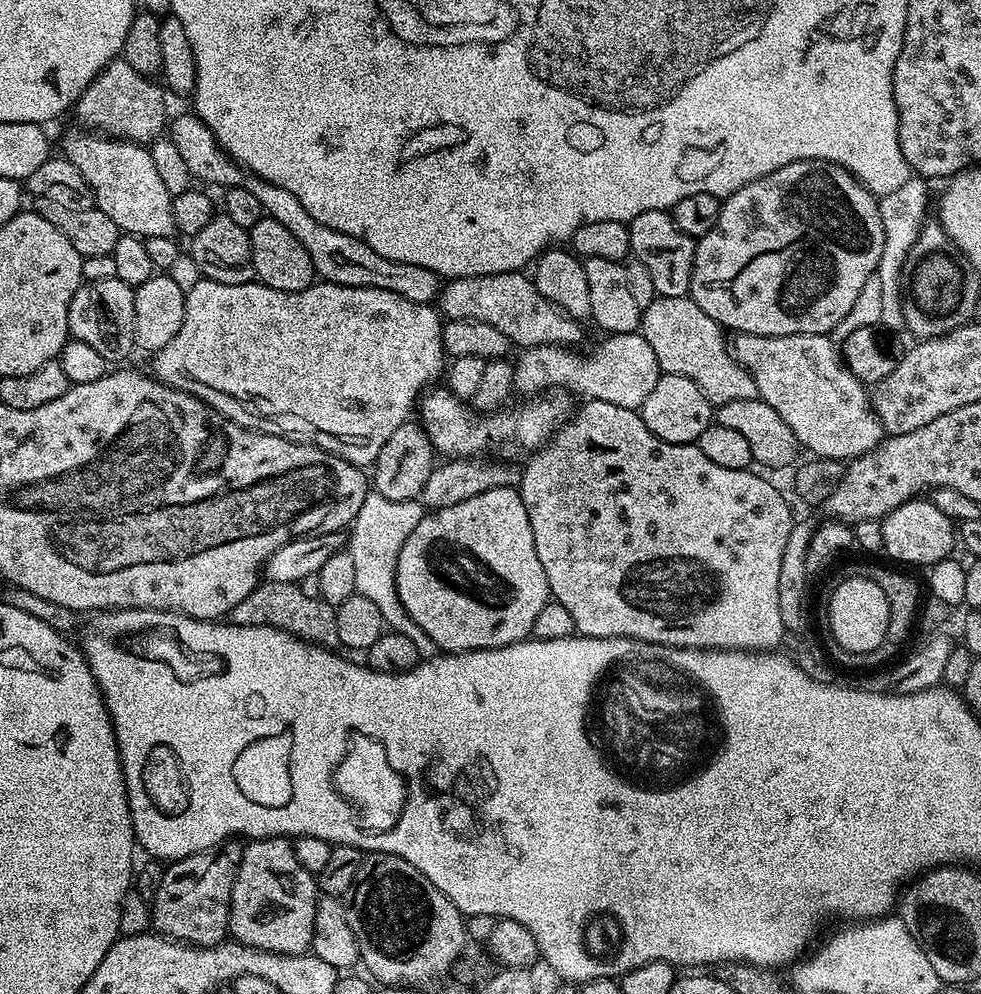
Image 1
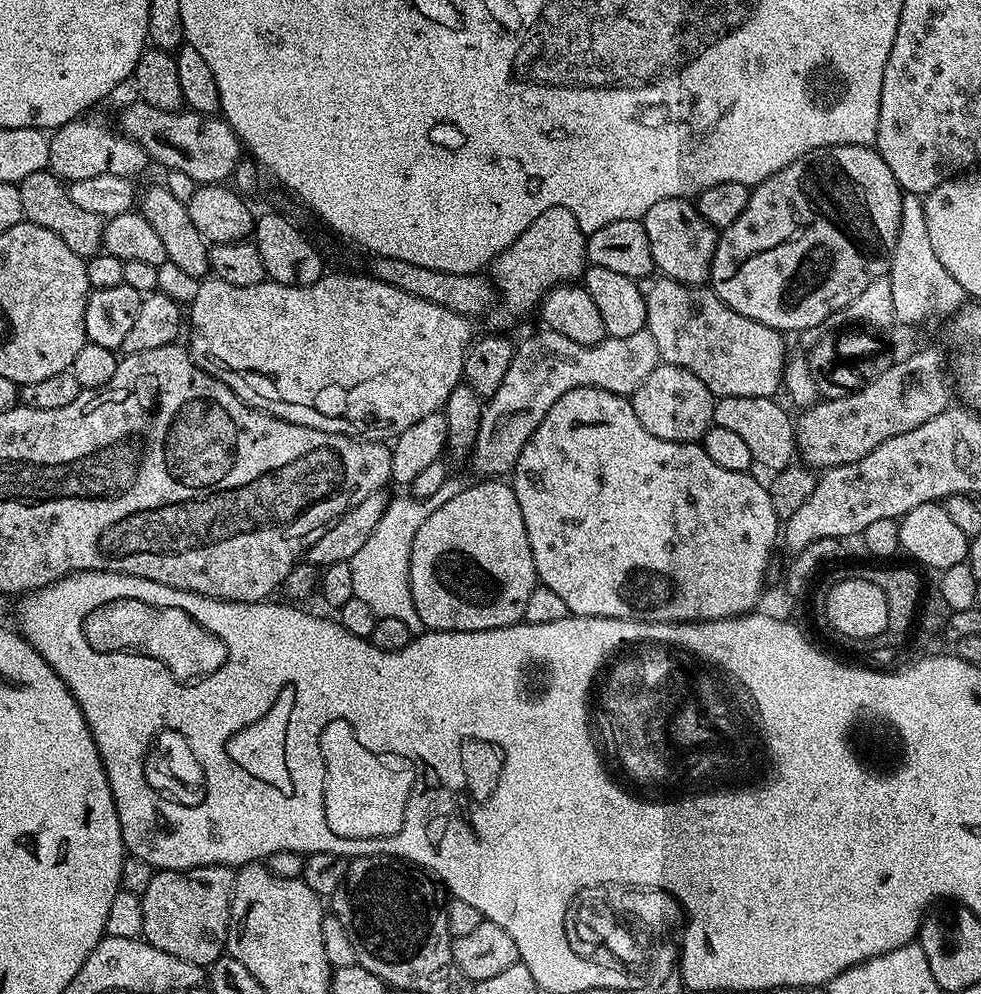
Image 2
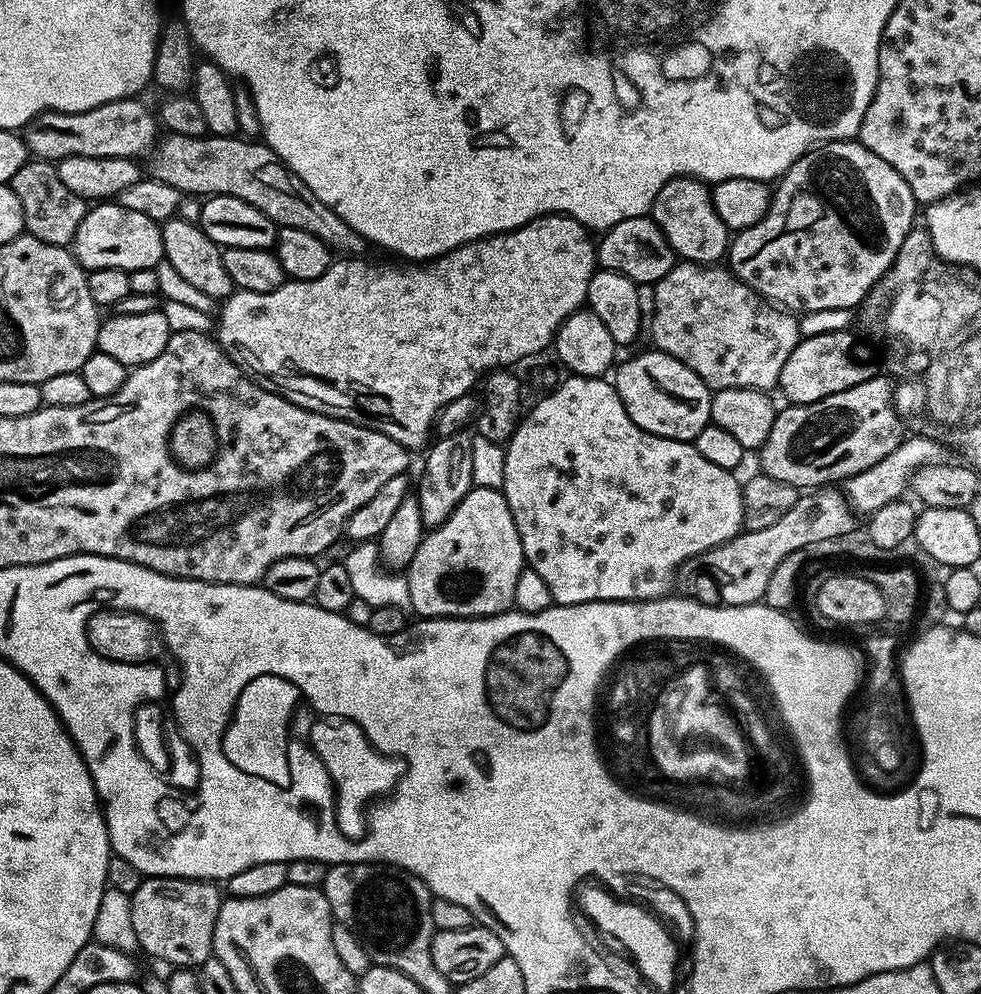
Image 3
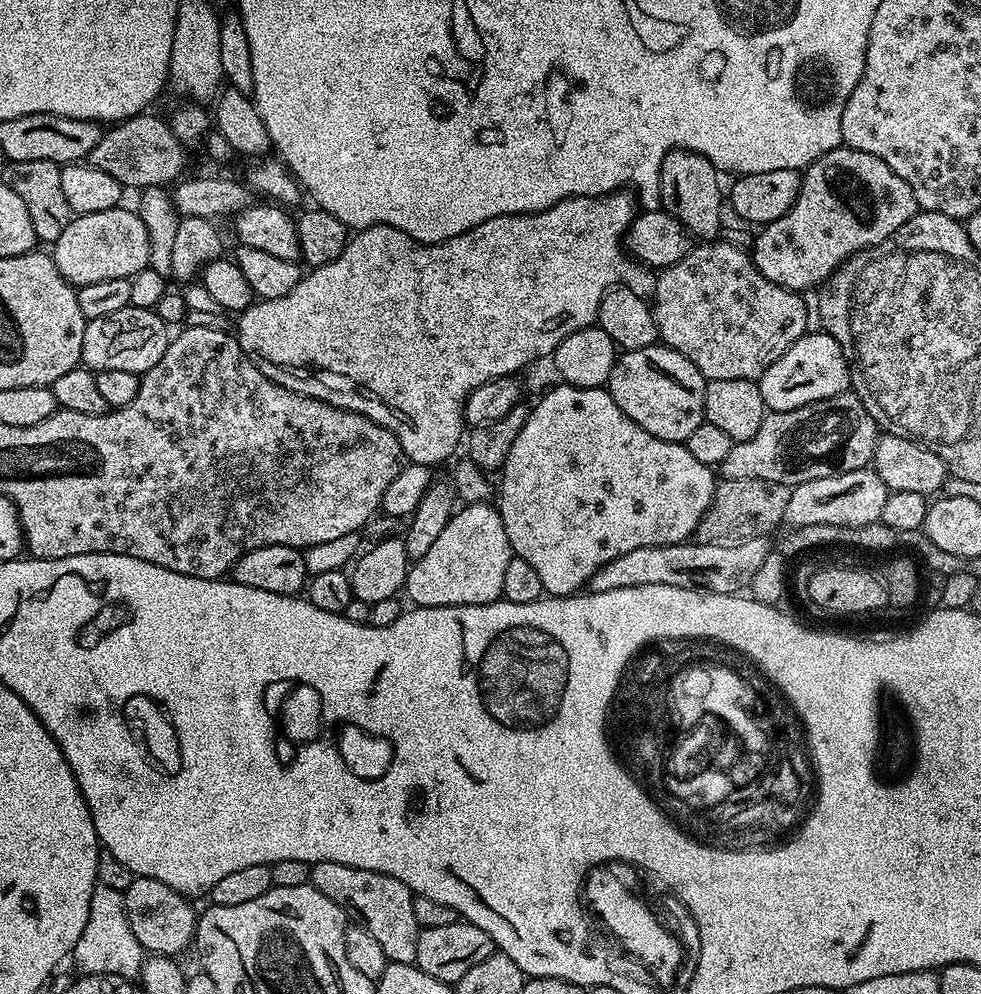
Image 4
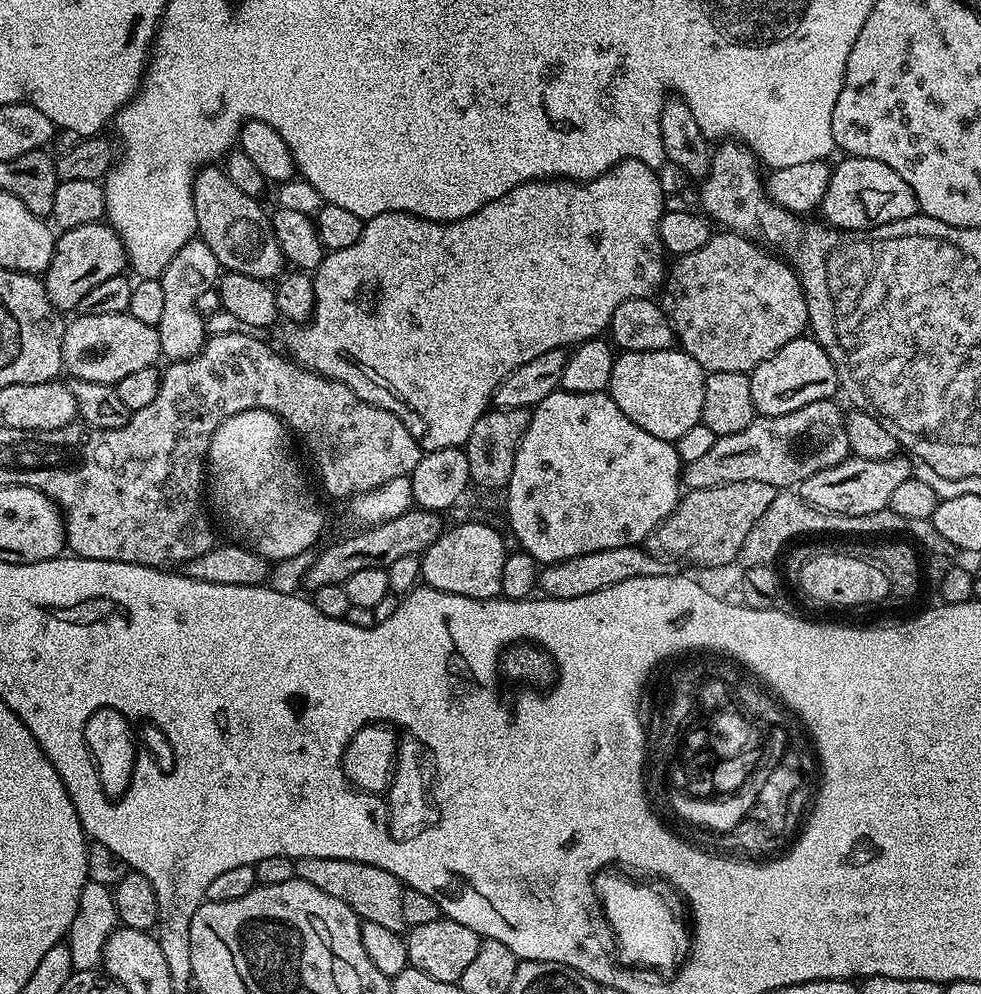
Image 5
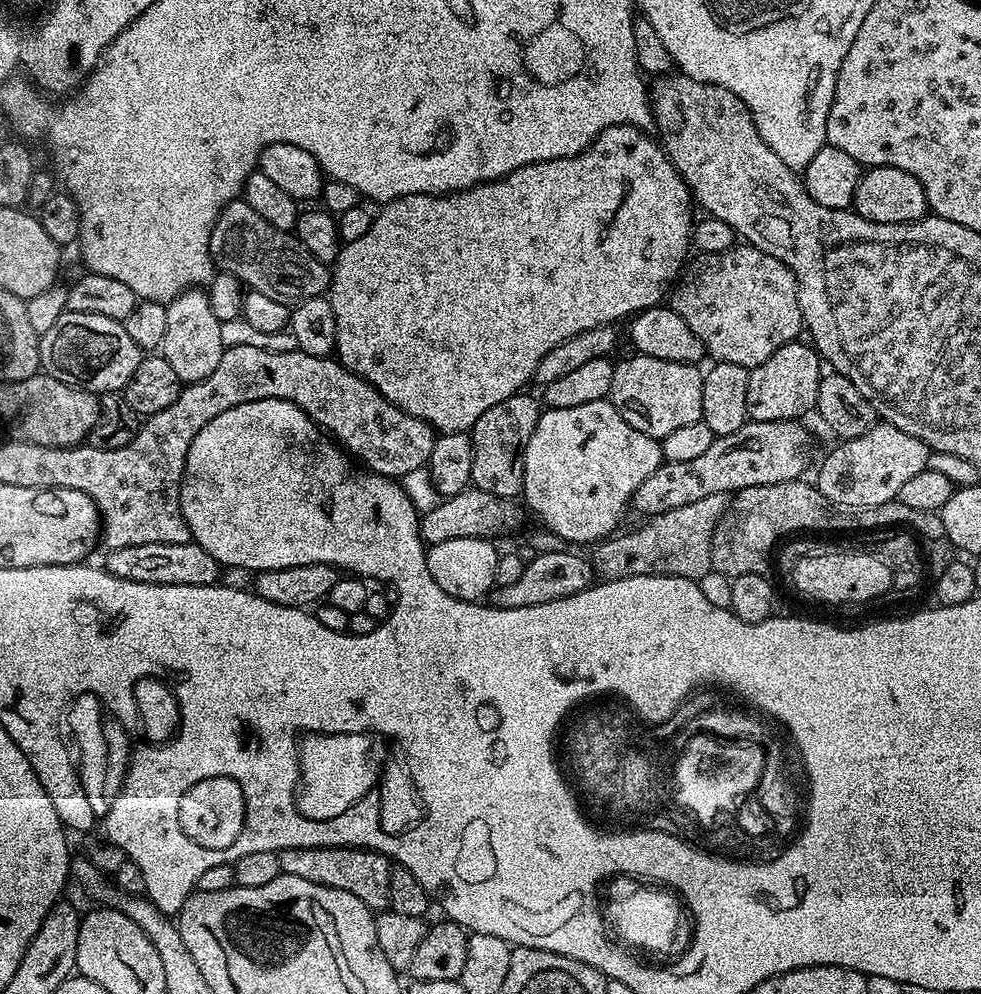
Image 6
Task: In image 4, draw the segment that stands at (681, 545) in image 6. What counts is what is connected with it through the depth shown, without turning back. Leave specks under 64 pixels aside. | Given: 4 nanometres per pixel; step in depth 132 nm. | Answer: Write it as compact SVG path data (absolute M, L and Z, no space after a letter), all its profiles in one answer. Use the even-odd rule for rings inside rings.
M754 478L741 480L721 479L716 485L716 493L708 513L695 530L697 544L737 544L743 540L764 538L767 532L784 524L786 502L790 502L792 488L778 482L766 482Z

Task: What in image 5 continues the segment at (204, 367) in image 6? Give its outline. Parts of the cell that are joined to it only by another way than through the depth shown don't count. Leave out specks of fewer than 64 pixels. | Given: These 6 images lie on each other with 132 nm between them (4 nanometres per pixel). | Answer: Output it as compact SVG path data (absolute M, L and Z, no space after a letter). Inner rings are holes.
M199 238L184 244L178 254L169 260L160 277L165 295L165 308L157 325L160 353L167 361L189 360L199 355L208 337L205 317L197 312L195 301L204 292L212 290L218 283L222 269L212 250Z

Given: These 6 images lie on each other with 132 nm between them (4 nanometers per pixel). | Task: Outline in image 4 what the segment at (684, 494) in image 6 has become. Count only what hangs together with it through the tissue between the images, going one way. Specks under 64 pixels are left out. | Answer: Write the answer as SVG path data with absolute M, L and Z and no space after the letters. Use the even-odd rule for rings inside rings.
M849 390L798 410L768 412L754 438L733 443L718 472L726 480L754 478L795 486L814 478L834 476L837 472L869 467L877 439L878 425L856 393Z

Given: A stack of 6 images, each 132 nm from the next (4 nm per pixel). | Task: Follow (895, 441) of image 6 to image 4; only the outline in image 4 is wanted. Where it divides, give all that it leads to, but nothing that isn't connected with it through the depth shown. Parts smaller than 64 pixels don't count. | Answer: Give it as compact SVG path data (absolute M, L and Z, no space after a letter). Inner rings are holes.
M871 467L837 472L836 475L826 478L814 478L810 482L802 482L792 488L790 502L786 502L784 524L792 528L819 524L864 528L867 524L879 521L889 491L886 482L882 482L880 475Z

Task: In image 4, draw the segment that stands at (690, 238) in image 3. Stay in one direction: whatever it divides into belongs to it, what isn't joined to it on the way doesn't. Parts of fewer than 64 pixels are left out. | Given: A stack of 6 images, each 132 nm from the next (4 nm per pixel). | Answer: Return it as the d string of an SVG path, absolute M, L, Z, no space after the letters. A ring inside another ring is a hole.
M674 148L662 158L662 170L660 171L660 208L670 213L688 231L689 236L708 242L719 237L720 232L720 207L725 207L726 196L720 193L721 173L707 158L697 152L691 152L685 148Z

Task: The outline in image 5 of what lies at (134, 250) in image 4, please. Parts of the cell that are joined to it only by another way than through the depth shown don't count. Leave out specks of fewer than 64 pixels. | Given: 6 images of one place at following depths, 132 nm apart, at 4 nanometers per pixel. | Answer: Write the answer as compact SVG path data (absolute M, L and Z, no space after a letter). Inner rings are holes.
M87 224L63 229L56 236L56 249L47 272L43 273L44 289L50 302L61 314L71 313L82 302L82 297L106 278L121 275L126 268L124 245L111 224Z

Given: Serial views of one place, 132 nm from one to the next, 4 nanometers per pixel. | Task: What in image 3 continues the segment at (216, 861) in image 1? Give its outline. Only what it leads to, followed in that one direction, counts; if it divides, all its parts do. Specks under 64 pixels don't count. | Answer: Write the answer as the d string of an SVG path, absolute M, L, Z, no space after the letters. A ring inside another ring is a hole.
M149 876L141 879L138 890L132 893L132 905L130 906L130 915L134 921L134 934L138 934L138 942L143 951L148 951L156 960L165 960L171 966L179 966L181 968L195 969L197 966L204 964L213 955L212 943L214 942L214 926L218 922L218 910L222 903L222 892L220 892L215 883L211 880L183 880L177 876Z

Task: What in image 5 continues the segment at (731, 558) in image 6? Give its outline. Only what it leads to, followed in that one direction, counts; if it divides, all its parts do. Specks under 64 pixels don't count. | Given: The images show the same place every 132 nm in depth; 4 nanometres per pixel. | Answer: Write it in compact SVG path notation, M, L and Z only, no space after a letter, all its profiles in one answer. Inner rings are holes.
M792 490L777 491L774 502L770 502L770 510L758 518L754 530L746 534L746 542L742 542L742 550L738 557L739 563L745 569L754 566L775 565L776 559L780 556L780 551L791 542L795 536L812 536L815 532L857 532L860 536L872 536L875 532L905 532L921 549L933 552L936 556L953 555L954 549L942 534L934 526L934 522L926 518L902 518L894 514L888 507L878 510L874 514L862 514L861 516L847 516L837 512L824 512L821 508L816 508L808 504Z

